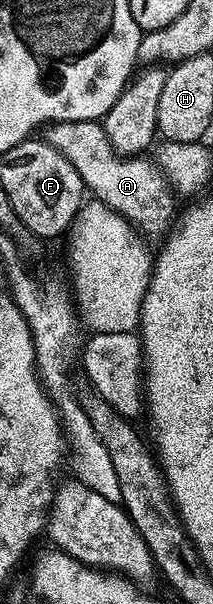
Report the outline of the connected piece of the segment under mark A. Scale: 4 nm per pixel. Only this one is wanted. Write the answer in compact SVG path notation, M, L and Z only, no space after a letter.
M97 120L62 122L68 127L68 151L63 151L64 147L56 148L70 161L82 177L85 188L95 198L105 202L140 229L156 227L164 222L167 224L173 218L176 211L172 201L173 194L168 192L165 180L154 170L151 162L146 163L142 157L124 158L116 155L103 126Z

